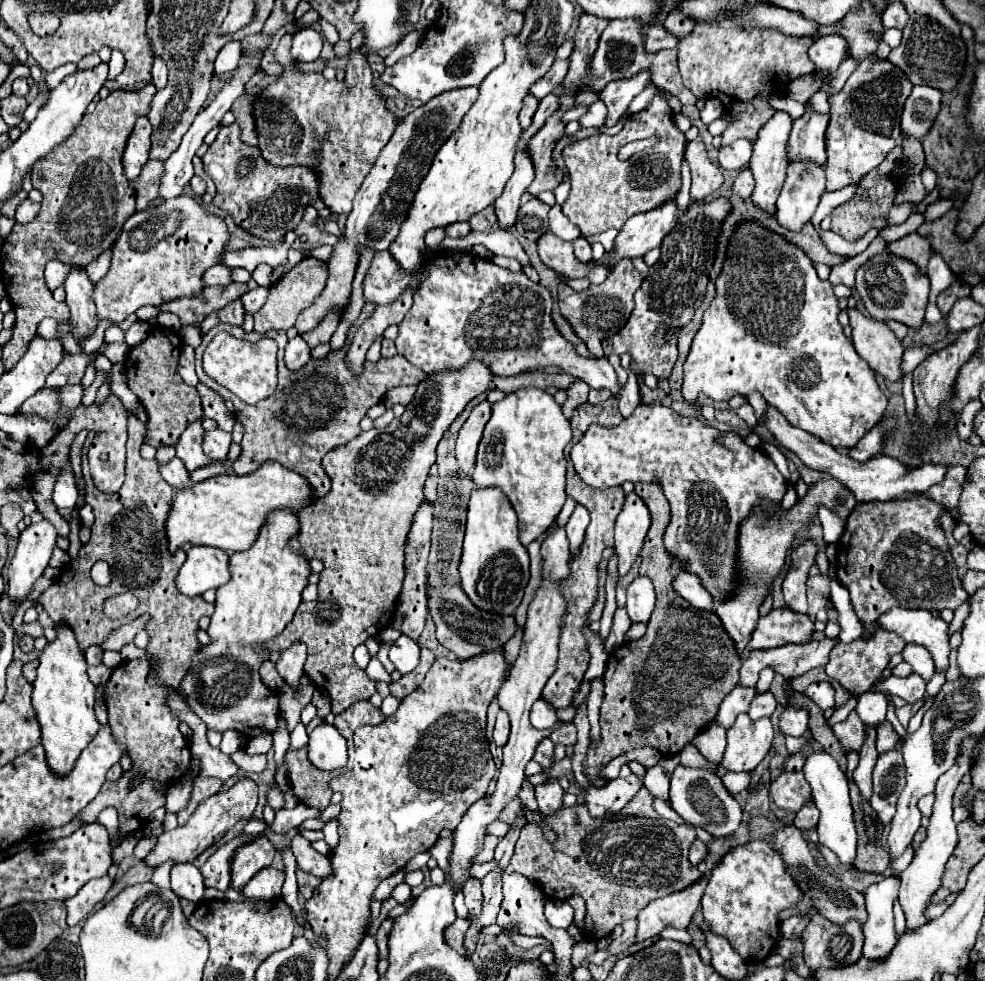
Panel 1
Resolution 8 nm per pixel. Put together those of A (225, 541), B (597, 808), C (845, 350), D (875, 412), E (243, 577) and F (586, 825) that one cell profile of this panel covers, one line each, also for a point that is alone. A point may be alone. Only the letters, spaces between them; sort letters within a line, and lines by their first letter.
A
B
C D
E
F

